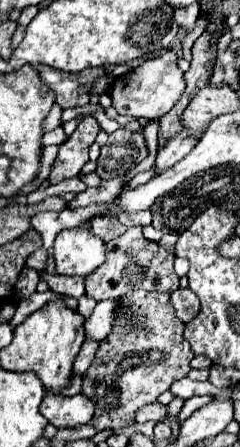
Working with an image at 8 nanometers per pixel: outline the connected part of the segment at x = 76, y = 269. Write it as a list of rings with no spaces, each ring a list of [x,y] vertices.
[[[65,229],[53,245],[55,269],[59,275],[89,275],[105,263],[105,243],[89,229]]]

